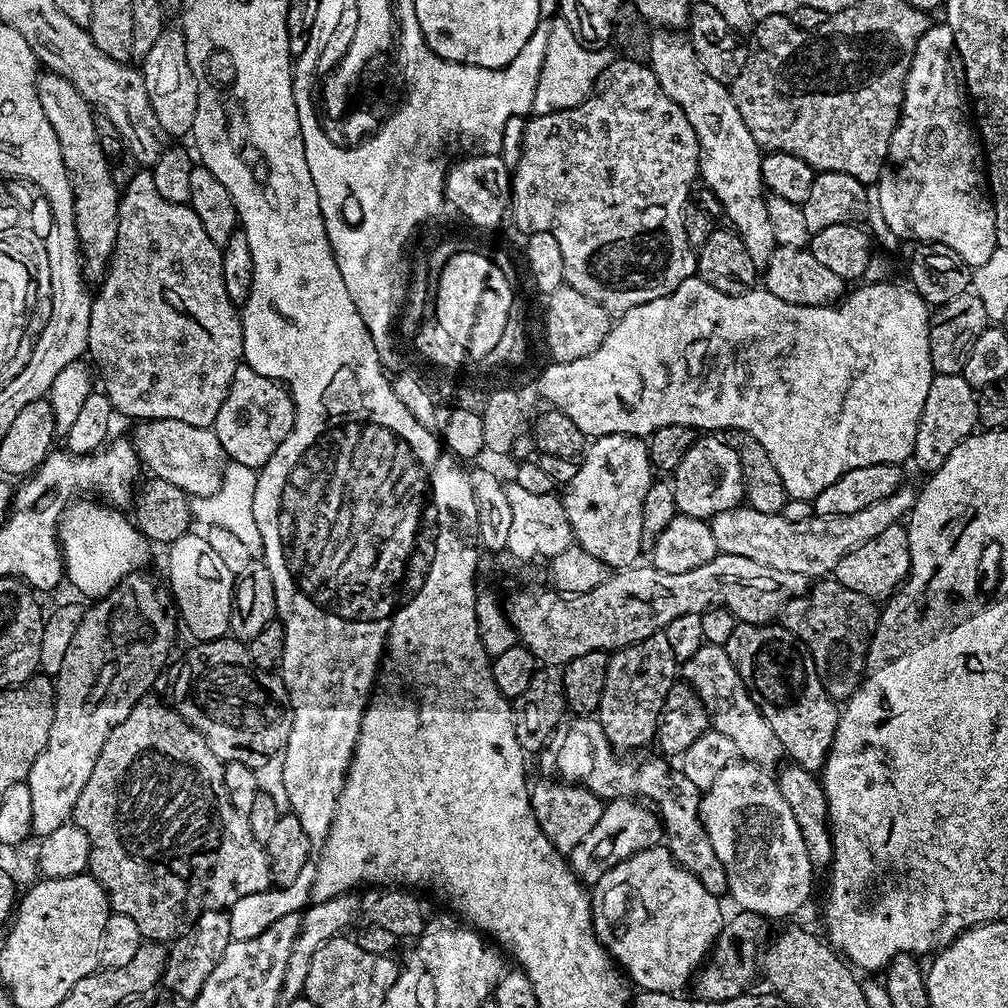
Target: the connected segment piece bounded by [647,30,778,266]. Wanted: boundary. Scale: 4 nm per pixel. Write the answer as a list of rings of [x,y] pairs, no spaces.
[[[668,30],[651,33],[648,48],[650,67],[662,90],[690,118],[694,134],[700,143],[700,171],[703,183],[717,195],[727,223],[746,242],[746,251],[758,266],[767,265],[776,252],[774,229],[770,227],[770,214],[766,214],[766,189],[760,173],[762,149],[754,142],[754,134],[746,130],[738,106],[734,106],[731,91],[719,84],[697,62],[691,43]]]

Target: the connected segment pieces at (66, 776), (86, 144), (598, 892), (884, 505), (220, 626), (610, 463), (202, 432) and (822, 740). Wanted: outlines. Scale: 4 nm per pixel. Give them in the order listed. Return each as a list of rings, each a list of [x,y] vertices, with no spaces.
[[[133,574],[127,576],[121,584],[116,588],[109,588],[95,601],[96,604],[85,611],[81,618],[77,632],[73,636],[68,649],[65,652],[65,658],[62,662],[61,670],[55,677],[54,687],[56,690],[56,705],[54,706],[54,716],[52,725],[50,726],[50,736],[46,742],[46,746],[32,766],[30,766],[30,774],[27,783],[30,786],[30,814],[32,815],[32,830],[37,837],[45,836],[58,830],[58,826],[69,823],[72,818],[72,811],[78,802],[78,794],[82,794],[82,786],[86,786],[86,782],[90,782],[90,774],[94,771],[94,762],[98,762],[102,746],[106,742],[106,738],[110,734],[110,730],[114,726],[118,726],[118,722],[122,722],[126,718],[126,714],[137,704],[138,701],[145,699],[149,695],[148,687],[156,680],[156,675],[164,668],[164,663],[168,660],[168,651],[172,648],[172,620],[168,617],[168,612],[164,609],[164,600],[160,597],[160,592],[156,589],[156,584],[152,580],[147,580],[144,574]]]
[[[47,70],[41,71],[36,77],[36,89],[38,90],[38,102],[42,102],[42,114],[46,114],[46,122],[58,134],[58,146],[62,150],[62,162],[66,166],[66,174],[70,178],[72,197],[74,198],[74,222],[76,233],[80,243],[80,258],[84,279],[88,282],[99,282],[104,279],[108,264],[112,260],[112,251],[116,249],[118,238],[118,206],[122,195],[121,189],[117,188],[112,177],[112,165],[108,156],[102,150],[98,142],[98,130],[94,126],[94,108],[74,90],[66,78]]]
[[[664,846],[646,848],[608,868],[591,889],[590,899],[593,928],[616,928],[605,936],[603,933],[603,943],[613,961],[626,973],[627,979],[645,992],[679,993],[679,988],[695,977],[700,965],[712,951],[720,925],[726,919],[725,913],[720,913],[721,901],[718,897],[710,894],[697,876],[680,867],[672,859],[671,851]]]
[[[901,486],[894,494],[890,494],[890,498],[882,498],[882,502],[874,502],[866,506],[866,510],[858,510],[855,514],[813,514],[806,522],[786,522],[782,514],[762,514],[762,510],[747,506],[726,510],[713,516],[710,521],[716,551],[738,554],[738,558],[750,558],[750,562],[770,566],[770,570],[790,570],[809,578],[824,578],[835,573],[838,562],[842,562],[846,554],[858,550],[858,546],[866,546],[870,538],[878,538],[882,530],[901,523],[907,517],[917,494],[915,487],[908,487]]]
[[[189,534],[167,545],[168,584],[172,587],[172,596],[180,607],[180,616],[184,624],[196,635],[197,641],[218,640],[229,635],[230,610],[232,609],[232,585],[234,574],[221,561],[220,555],[210,546],[207,535]]]
[[[622,434],[595,437],[577,463],[574,478],[570,478],[570,482],[562,488],[566,518],[572,527],[575,543],[604,561],[609,569],[633,567],[639,561],[636,559],[639,558],[640,548],[644,544],[642,501],[646,498],[646,490],[652,485],[653,479],[654,469],[648,457],[648,445],[641,437]]]
[[[146,420],[135,428],[136,433],[131,433],[130,439],[140,455],[141,465],[147,471],[149,468],[155,479],[178,486],[192,498],[207,498],[216,493],[224,476],[226,457],[212,428],[190,426],[190,422],[177,420]]]
[[[779,622],[737,623],[735,627],[726,647],[750,698],[754,698],[762,718],[770,722],[770,730],[778,734],[787,759],[807,772],[819,773],[834,742],[841,709],[822,686],[814,658],[805,644]]]

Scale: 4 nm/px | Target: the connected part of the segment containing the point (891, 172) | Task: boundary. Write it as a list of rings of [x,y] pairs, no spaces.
[[[946,22],[940,24],[933,23],[929,26],[922,38],[918,42],[916,51],[912,53],[912,65],[908,71],[908,77],[904,79],[904,105],[900,107],[900,121],[896,124],[896,129],[890,142],[888,151],[888,165],[885,171],[881,172],[878,187],[874,196],[880,199],[880,216],[884,219],[884,224],[896,236],[905,236],[911,242],[923,242],[925,244],[941,244],[950,246],[954,254],[958,254],[968,264],[969,269],[981,268],[990,259],[990,254],[994,254],[996,247],[996,209],[992,206],[989,196],[990,189],[986,179],[986,157],[978,139],[977,129],[973,121],[964,117],[964,104],[966,108],[966,85],[964,83],[964,66],[960,62],[960,55],[954,42],[954,34]]]

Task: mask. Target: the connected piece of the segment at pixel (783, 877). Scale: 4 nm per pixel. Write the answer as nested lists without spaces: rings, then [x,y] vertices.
[[[749,760],[726,766],[726,770],[722,770],[722,774],[718,774],[718,778],[714,778],[712,785],[701,795],[700,817],[706,834],[710,834],[714,854],[718,854],[718,862],[722,862],[726,870],[731,899],[736,899],[743,911],[769,918],[792,916],[807,902],[812,892],[814,869],[806,842],[802,842],[802,830],[798,830],[794,810],[790,810],[786,798],[782,798],[776,776],[769,769],[760,768]]]

